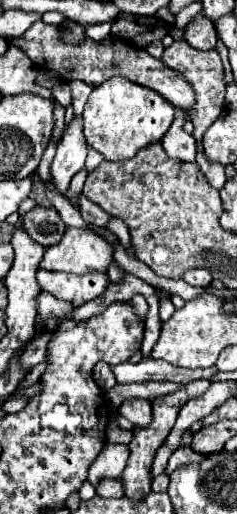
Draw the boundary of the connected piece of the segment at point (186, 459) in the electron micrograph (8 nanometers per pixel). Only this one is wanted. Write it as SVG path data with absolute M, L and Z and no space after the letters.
M178 447L178 449L172 453L170 461L168 461L166 475L170 475L170 473L172 473L176 467L180 467L180 465L200 463L200 461L204 461L204 459L208 459L208 455L204 455L204 453L196 453L196 451L192 451L192 449L182 449L182 447Z

